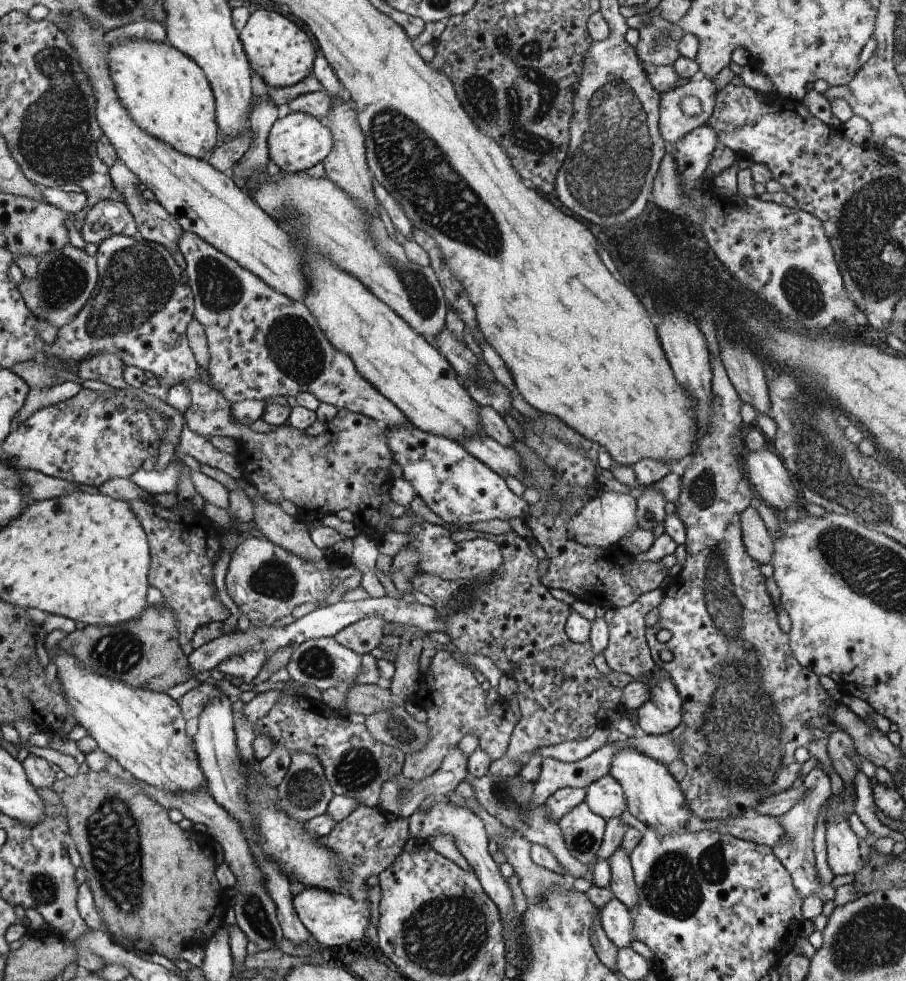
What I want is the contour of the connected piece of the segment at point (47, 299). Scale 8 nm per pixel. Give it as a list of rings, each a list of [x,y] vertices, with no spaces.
[[[71,244],[42,255],[37,269],[38,274],[33,279],[22,280],[20,294],[36,318],[47,321],[58,329],[68,324],[82,307],[90,303],[90,298],[100,282],[95,257]]]

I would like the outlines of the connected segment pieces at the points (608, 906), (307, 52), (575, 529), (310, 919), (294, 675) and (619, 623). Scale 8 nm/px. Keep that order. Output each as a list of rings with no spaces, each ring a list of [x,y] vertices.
[[[614,897],[601,908],[601,926],[608,938],[618,949],[630,947],[636,940],[634,928],[634,917],[630,909]]]
[[[265,9],[252,12],[240,30],[240,40],[247,49],[252,71],[265,80],[268,88],[291,87],[312,74],[316,58],[312,40],[292,20],[279,13]]]
[[[604,489],[603,493],[592,497],[576,516],[565,522],[566,540],[574,541],[588,547],[606,548],[618,544],[619,540],[629,532],[638,528],[638,516],[635,512],[636,501],[632,496]]]
[[[314,887],[306,888],[293,897],[293,905],[302,924],[317,942],[327,949],[360,940],[367,934],[371,905],[366,899],[366,896],[345,896],[342,893],[333,893]]]
[[[334,637],[305,640],[294,649],[285,668],[290,673],[292,680],[302,682],[305,686],[316,687],[321,691],[327,688],[337,688],[345,691],[356,684],[355,676],[361,665],[360,656],[356,653],[336,642]]]
[[[654,589],[636,599],[627,607],[608,607],[605,610],[605,621],[609,626],[609,641],[603,650],[604,660],[612,671],[626,672],[638,680],[644,674],[650,675],[652,668],[656,665],[651,656],[651,647],[647,641],[647,626],[644,621],[646,614],[658,608],[663,602],[665,589]]]

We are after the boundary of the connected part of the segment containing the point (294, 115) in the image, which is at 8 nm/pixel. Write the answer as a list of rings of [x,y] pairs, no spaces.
[[[292,111],[287,116],[277,118],[271,126],[268,138],[269,157],[284,173],[299,173],[310,170],[331,154],[335,140],[331,129],[320,119],[300,111]]]

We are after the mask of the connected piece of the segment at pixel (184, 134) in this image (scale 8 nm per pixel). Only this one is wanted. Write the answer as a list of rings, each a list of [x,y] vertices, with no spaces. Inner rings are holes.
[[[134,39],[110,45],[108,54],[110,72],[115,82],[115,91],[131,119],[148,134],[179,149],[181,153],[197,159],[206,156],[218,144],[219,125],[215,115],[215,93],[206,73],[187,54],[180,52],[168,42]]]

